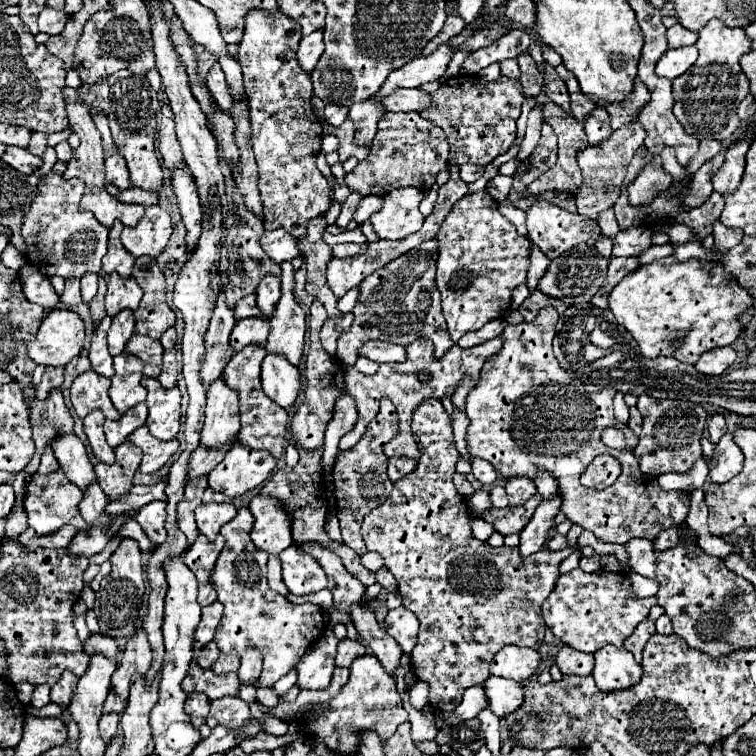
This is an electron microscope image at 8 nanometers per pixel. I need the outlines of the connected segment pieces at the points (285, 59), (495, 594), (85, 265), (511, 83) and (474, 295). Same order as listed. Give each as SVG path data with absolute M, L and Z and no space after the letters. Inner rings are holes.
M251 9L245 15L245 31L239 43L237 61L241 63L243 71L243 85L249 97L249 121L251 121L251 143L255 161L259 167L259 193L263 203L263 225L265 229L279 229L283 227L295 239L301 239L307 229L307 221L313 217L323 215L331 201L329 201L329 187L327 179L315 165L315 159L321 151L323 129L321 121L315 117L311 107L313 85L309 75L297 65L295 53L301 41L301 27L295 19L285 17L281 11L269 13L265 9Z
M427 399L413 411L411 431L417 445L427 443L425 453L421 453L421 463L413 473L395 483L383 505L365 517L361 535L367 551L377 551L383 557L385 567L395 575L403 607L415 613L421 623L419 641L411 651L411 671L419 681L429 685L429 705L435 711L447 713L461 703L465 689L483 683L491 675L489 665L505 645L539 649L547 629L541 617L541 605L561 575L559 563L575 549L541 549L533 557L523 557L519 547L491 547L477 541L471 535L471 515L467 511L467 503L451 481L459 453L453 441L451 417L439 399Z
M49 173L39 181L39 193L31 201L31 209L21 223L21 237L25 239L25 255L45 277L83 277L87 271L101 273L101 259L107 253L107 227L95 221L91 213L79 211L83 195L81 179L63 179L61 173Z
M455 75L441 83L441 87L431 93L431 105L421 111L421 117L441 127L451 151L449 165L489 165L497 155L505 153L515 141L515 123L521 115L521 97L517 79L499 77L497 81L483 81L471 75Z
M469 193L451 209L445 221L435 235L437 247L437 287L443 299L443 315L451 333L451 339L457 341L469 331L481 329L487 321L503 317L503 313L511 307L511 291L527 281L529 267L529 239L521 237L511 221L507 221L499 209L497 201L487 193Z

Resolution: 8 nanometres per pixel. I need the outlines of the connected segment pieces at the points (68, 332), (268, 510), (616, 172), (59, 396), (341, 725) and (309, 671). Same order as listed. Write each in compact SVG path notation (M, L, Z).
M51 309L41 321L35 341L29 345L29 357L37 365L53 365L53 367L67 365L81 351L83 337L85 337L85 327L77 313L67 311L67 309Z
M255 495L249 509L255 517L251 539L259 549L267 551L269 555L277 555L289 545L293 545L291 537L293 517L277 497Z
M635 121L635 123L623 125L621 129L613 131L613 135L609 139L601 141L599 145L587 145L583 151L577 153L577 161L583 171L583 185L579 187L579 191L575 195L577 213L581 213L589 219L597 219L597 215L601 211L615 205L619 191L621 191L621 183L627 173L627 165L631 163L635 151L643 145L643 141L645 141L645 129L641 127L639 121Z
M51 389L49 397L45 401L31 401L29 403L31 413L31 425L33 425L33 439L35 439L35 453L29 465L25 467L25 473L35 475L39 469L39 459L45 449L45 445L55 439L59 433L73 431L73 417L69 409L65 407L65 399L61 389Z
M367 653L353 661L349 681L339 691L339 695L335 699L331 699L329 709L325 709L321 713L313 713L307 719L301 719L299 725L311 737L315 737L315 735L321 737L333 753L345 755L349 751L359 749L359 729L373 729L385 741L403 721L407 721L407 711L401 705L401 697L397 693L395 679L383 669L381 661L375 655Z
M327 631L325 635L327 637L321 637L317 641L317 647L311 653L305 653L297 663L299 673L297 683L301 689L325 689L331 683L335 669L337 639L333 637L331 631Z

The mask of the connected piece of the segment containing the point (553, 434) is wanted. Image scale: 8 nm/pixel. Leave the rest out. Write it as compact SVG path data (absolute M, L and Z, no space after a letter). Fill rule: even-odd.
M545 307L545 309L539 311L539 315L537 315L537 319L535 319L533 323L519 323L519 325L507 325L507 327L505 327L505 331L503 331L503 339L505 339L505 341L503 341L501 351L499 351L497 355L493 355L489 361L485 361L477 385L475 385L475 387L471 389L471 393L467 395L465 411L467 411L467 417L469 417L469 421L471 421L469 427L467 427L467 437L465 437L465 441L467 441L467 451L469 451L471 457L481 457L481 459L489 461L489 463L497 469L497 473L499 473L501 477L507 477L507 479L509 479L509 477L515 477L515 475L527 475L527 477L533 477L539 469L545 469L545 471L553 473L553 477L555 477L557 483L559 483L561 495L563 495L563 507L561 507L561 509L563 509L565 517L571 519L573 523L581 525L585 531L595 533L595 537L601 539L601 541L607 541L607 543L627 543L629 539L635 539L635 537L643 537L643 539L653 541L653 539L657 539L659 531L669 529L669 527L675 527L675 525L683 525L683 523L685 523L685 517L687 517L687 511L689 511L689 501L691 501L691 497L689 497L687 491L663 491L663 489L659 487L659 483L657 483L655 477L641 473L639 463L637 463L637 457L635 457L631 451L609 449L609 447L605 447L605 445L601 443L601 429L605 429L605 427L617 427L617 429L623 429L629 447L635 447L637 441L639 441L639 437L627 427L627 423L621 423L621 421L615 419L615 415L613 415L613 395L615 395L617 391L615 391L613 387L597 387L597 385L581 383L581 381L577 381L577 379L571 379L571 375L559 367L559 361L555 359L555 353L553 353L553 337L555 337L555 325L557 325L557 319L559 319L559 313L557 313L553 307ZM603 453L615 457L615 459L621 463L621 475L619 475L619 479L617 479L609 489L593 491L593 489L581 485L581 483L579 483L579 477L583 475L585 467L587 467L597 455L603 455Z

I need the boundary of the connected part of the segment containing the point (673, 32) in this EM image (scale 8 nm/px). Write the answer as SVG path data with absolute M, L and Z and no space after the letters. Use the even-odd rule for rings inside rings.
M675 23L671 29L667 29L667 39L669 47L683 47L683 45L695 45L697 43L697 33L685 29L683 25Z

